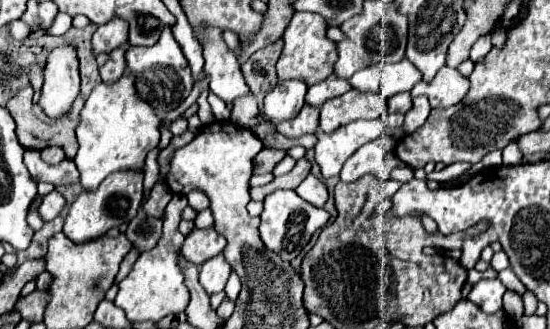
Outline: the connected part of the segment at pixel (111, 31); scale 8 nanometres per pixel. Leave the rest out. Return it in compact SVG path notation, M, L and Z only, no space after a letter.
M111 19L105 25L99 25L95 31L91 43L93 43L93 55L111 53L113 49L125 45L129 39L129 25L123 19Z

